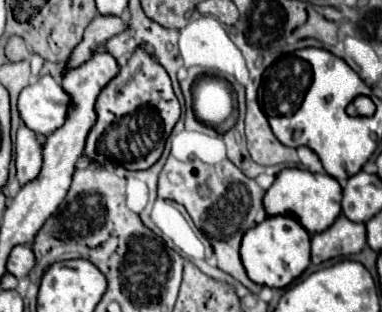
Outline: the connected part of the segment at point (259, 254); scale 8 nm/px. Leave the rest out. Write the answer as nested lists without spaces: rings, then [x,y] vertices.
[[[277,215],[267,217],[253,229],[249,229],[243,235],[241,243],[241,261],[251,281],[267,287],[287,287],[291,281],[295,281],[311,263],[309,259],[309,233],[297,219],[289,215]]]

